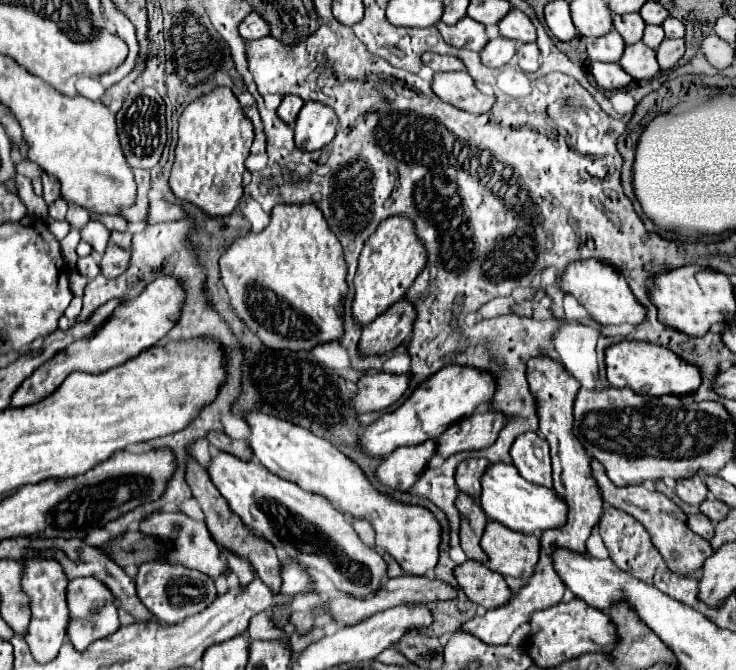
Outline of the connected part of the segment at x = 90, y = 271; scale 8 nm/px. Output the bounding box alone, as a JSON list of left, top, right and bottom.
[76,255,99,278]

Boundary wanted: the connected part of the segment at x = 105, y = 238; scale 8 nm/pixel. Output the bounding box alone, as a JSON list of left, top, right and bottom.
[81,220,109,256]

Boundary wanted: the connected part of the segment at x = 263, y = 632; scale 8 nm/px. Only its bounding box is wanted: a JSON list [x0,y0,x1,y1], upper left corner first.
[247,612,287,640]

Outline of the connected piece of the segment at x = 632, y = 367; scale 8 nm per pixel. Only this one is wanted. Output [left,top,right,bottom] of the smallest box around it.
[605,340,701,396]

